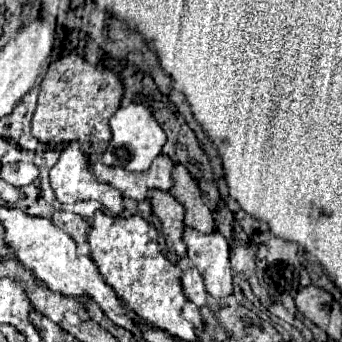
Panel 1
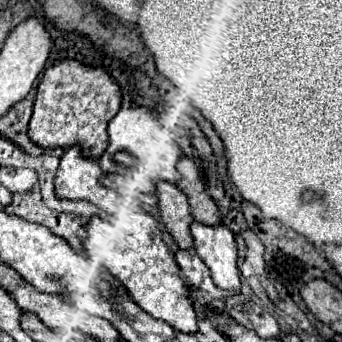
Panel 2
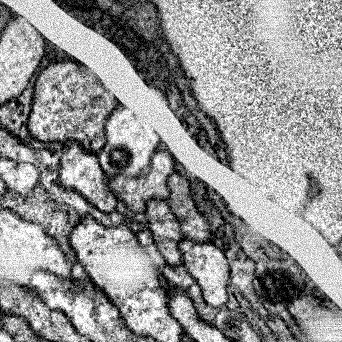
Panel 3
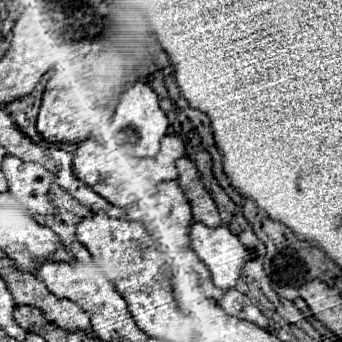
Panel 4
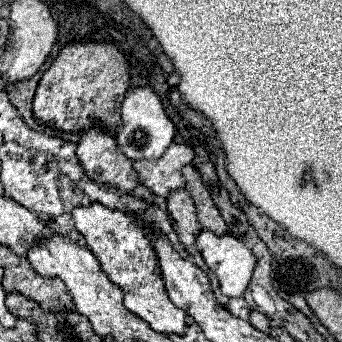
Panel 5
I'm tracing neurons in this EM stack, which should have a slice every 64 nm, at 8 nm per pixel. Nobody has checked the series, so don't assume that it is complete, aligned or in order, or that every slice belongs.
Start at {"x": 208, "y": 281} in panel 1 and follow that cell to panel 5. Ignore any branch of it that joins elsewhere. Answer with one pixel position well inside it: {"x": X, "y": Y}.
{"x": 227, "y": 257}

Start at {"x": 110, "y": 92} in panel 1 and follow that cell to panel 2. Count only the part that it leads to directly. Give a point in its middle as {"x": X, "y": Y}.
{"x": 75, "y": 103}

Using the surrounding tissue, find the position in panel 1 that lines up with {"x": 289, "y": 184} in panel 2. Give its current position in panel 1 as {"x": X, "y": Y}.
{"x": 286, "y": 191}

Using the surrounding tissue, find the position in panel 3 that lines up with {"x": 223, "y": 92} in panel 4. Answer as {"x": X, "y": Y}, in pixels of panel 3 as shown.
{"x": 231, "y": 95}

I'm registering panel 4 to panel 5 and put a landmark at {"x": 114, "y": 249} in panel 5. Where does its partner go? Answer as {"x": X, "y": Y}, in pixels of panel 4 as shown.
{"x": 117, "y": 257}

